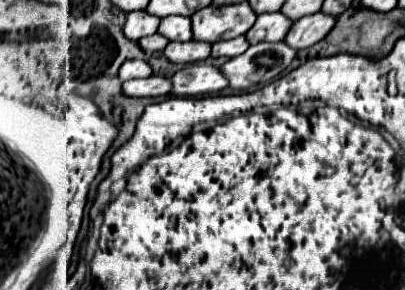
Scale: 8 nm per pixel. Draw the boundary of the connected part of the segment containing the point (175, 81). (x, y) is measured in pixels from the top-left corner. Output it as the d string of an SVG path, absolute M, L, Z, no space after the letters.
M192 63L172 75L172 95L198 97L206 93L218 93L228 85L220 69L212 65Z

